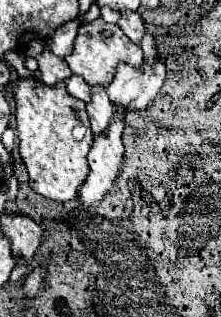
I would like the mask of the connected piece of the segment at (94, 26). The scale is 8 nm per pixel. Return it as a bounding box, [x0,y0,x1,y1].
[65,18,143,86]

